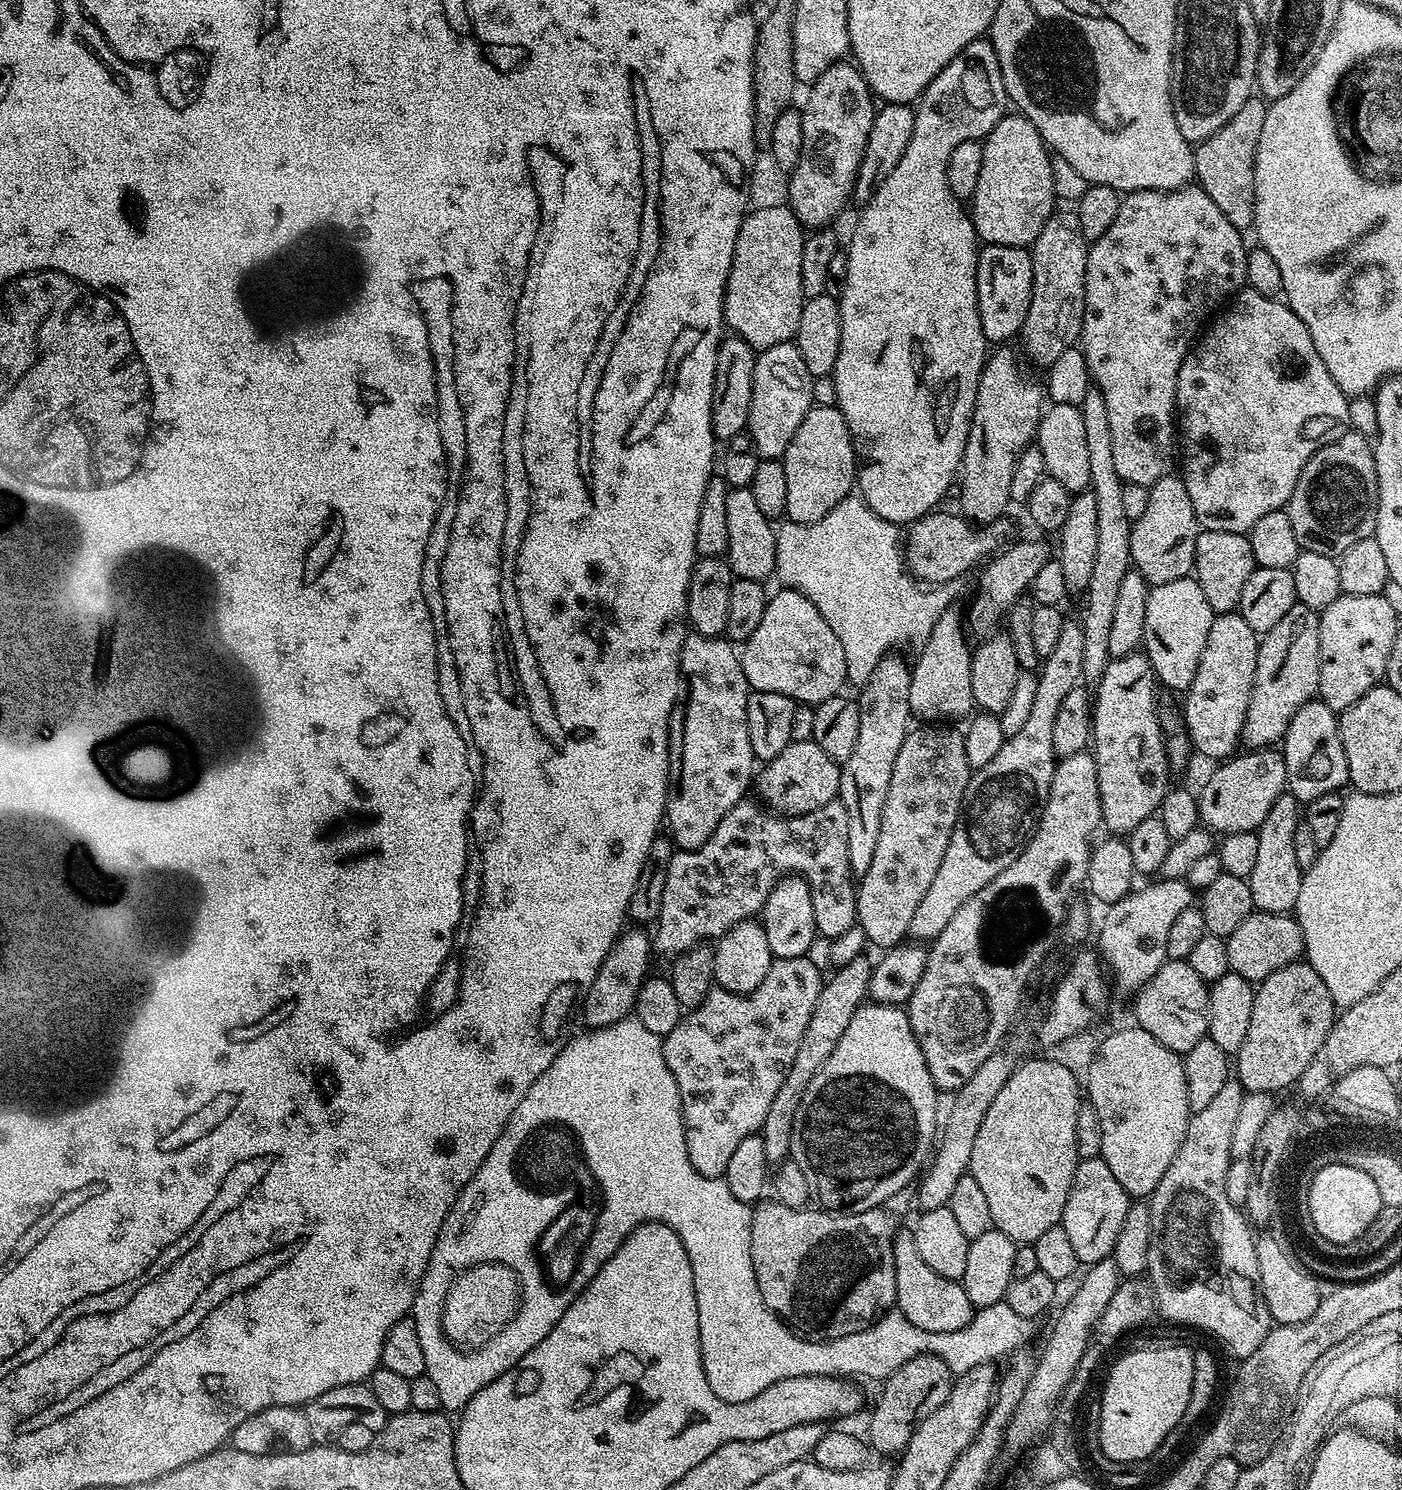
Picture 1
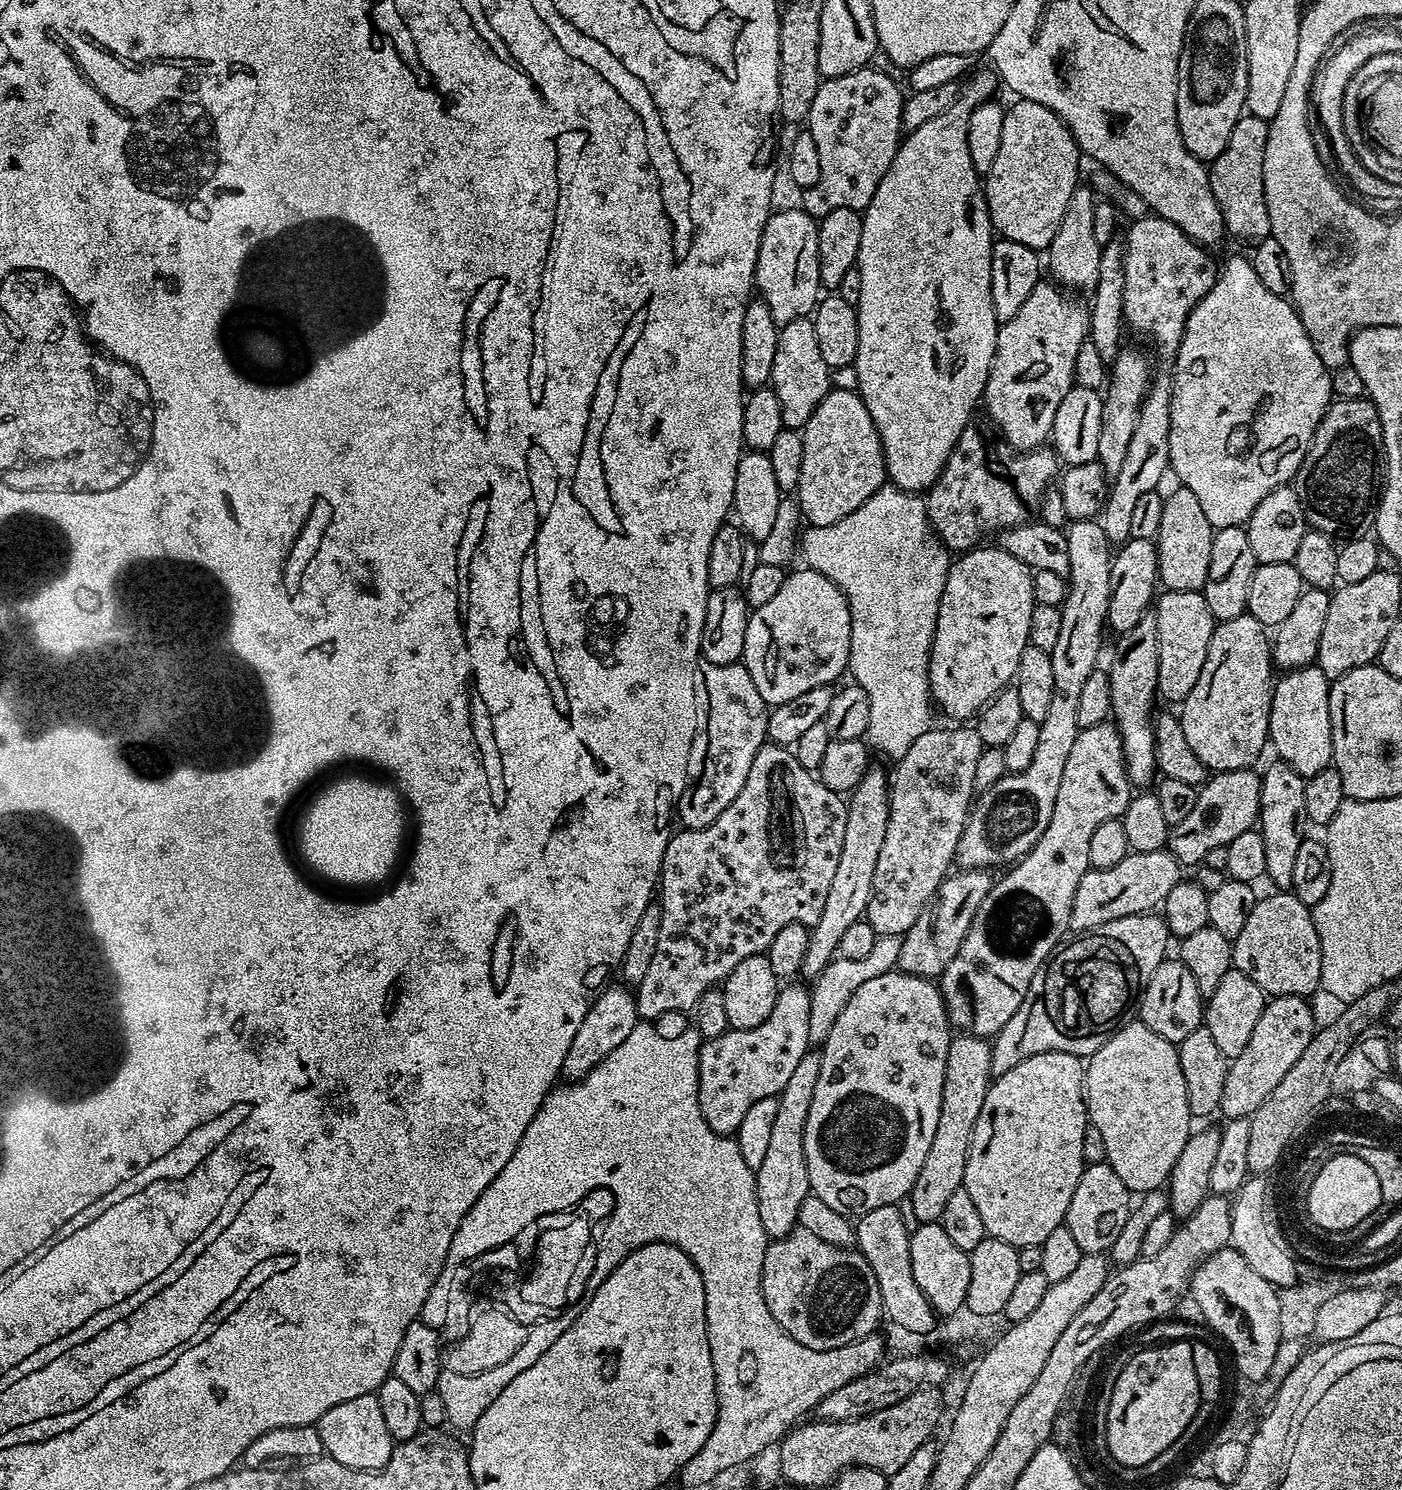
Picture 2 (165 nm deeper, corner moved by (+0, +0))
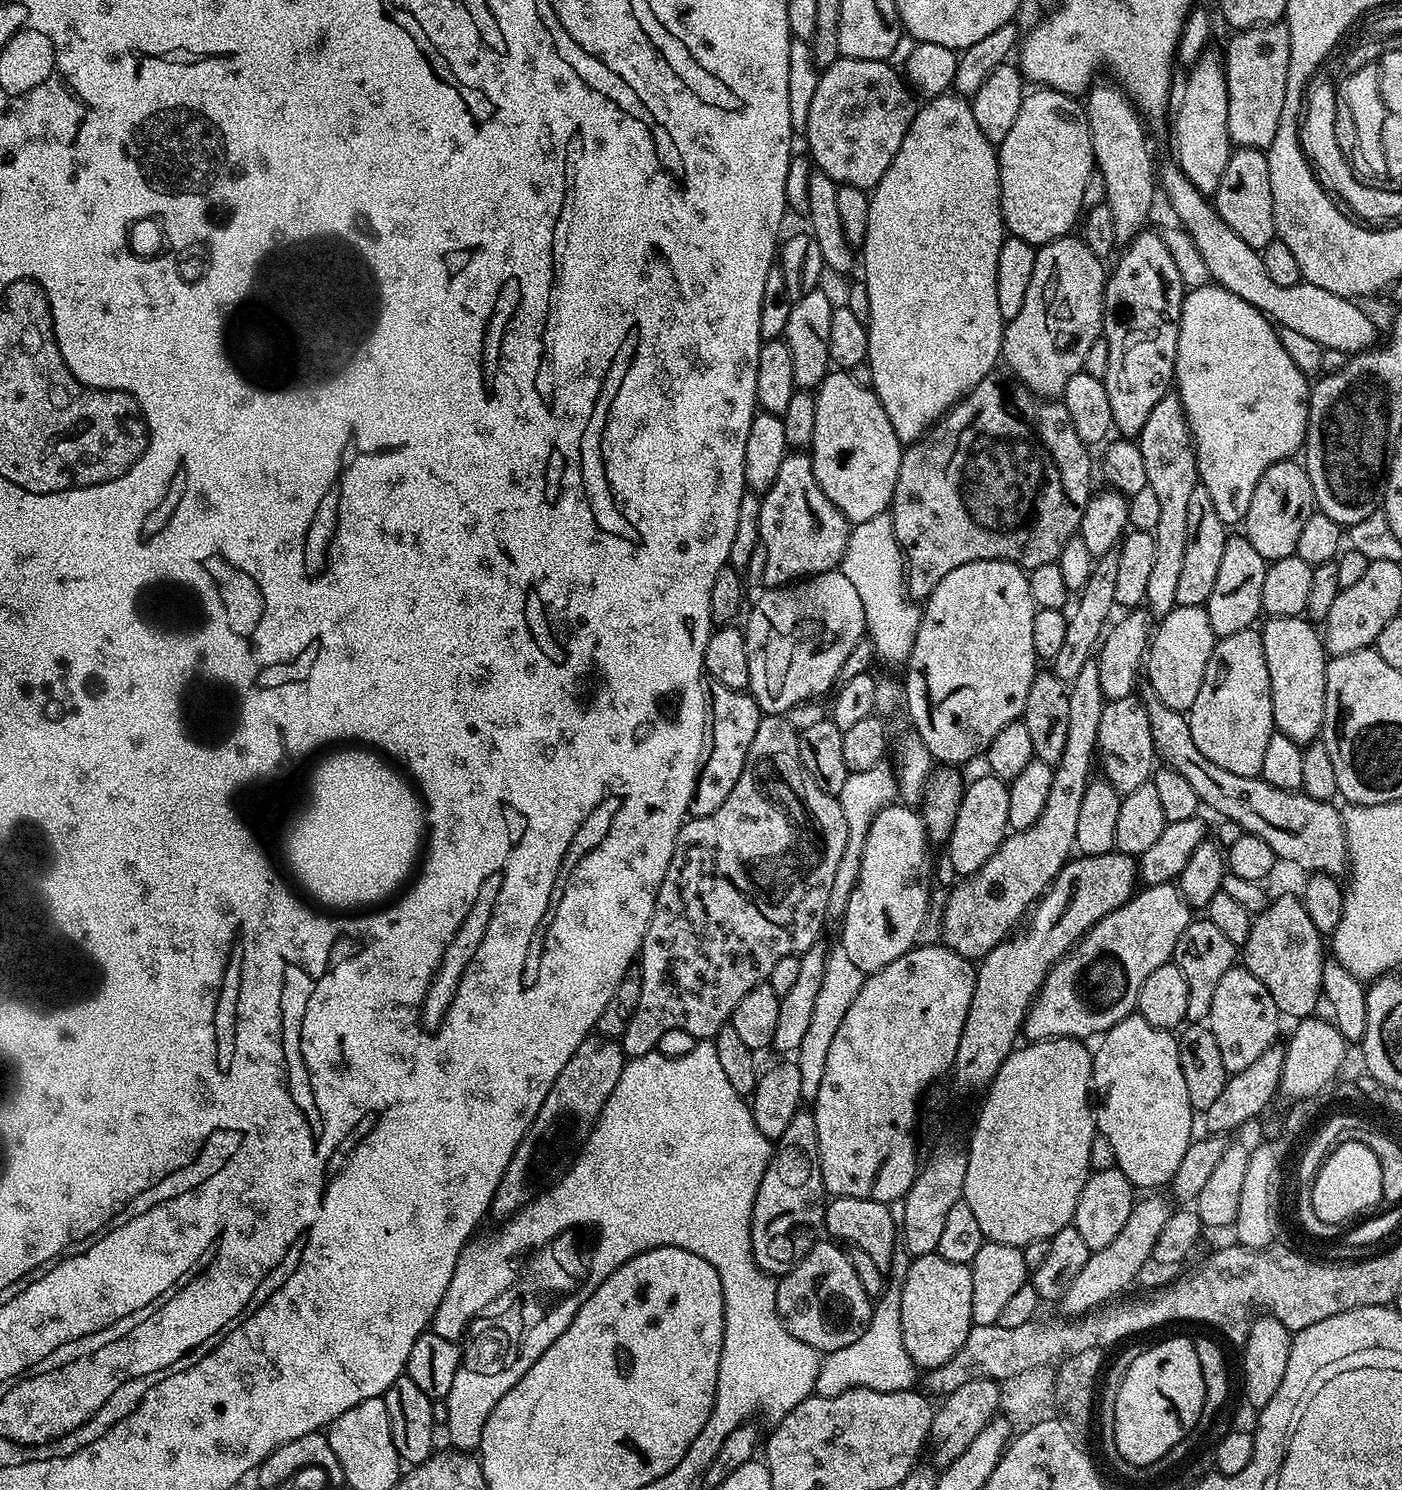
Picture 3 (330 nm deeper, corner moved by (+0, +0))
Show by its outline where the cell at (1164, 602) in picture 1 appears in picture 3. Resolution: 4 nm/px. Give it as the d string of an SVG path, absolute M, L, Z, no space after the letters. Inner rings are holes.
M1177 604L1170 610L1170 614L1159 617L1146 653L1146 684L1154 690L1159 700L1166 702L1170 710L1178 710L1186 714L1194 706L1194 698L1198 698L1198 690L1202 690L1202 678L1206 678L1206 662L1210 662L1210 654L1214 650L1217 639L1210 626L1207 607Z

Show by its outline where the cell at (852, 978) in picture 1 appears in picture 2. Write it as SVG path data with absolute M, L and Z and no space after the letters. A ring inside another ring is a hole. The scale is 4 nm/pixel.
M809 1050L798 1061L790 1079L778 1097L778 1114L774 1117L774 1127L770 1133L770 1143L766 1150L766 1159L762 1166L754 1171L756 1174L756 1197L758 1198L758 1218L762 1218L762 1226L770 1238L785 1236L787 1232L797 1227L798 1206L810 1195L810 1174L806 1170L806 1150L804 1139L806 1138L806 1118L810 1115L810 1101L814 1099L814 1086L818 1086L818 1074L822 1074L822 1058L820 1052Z

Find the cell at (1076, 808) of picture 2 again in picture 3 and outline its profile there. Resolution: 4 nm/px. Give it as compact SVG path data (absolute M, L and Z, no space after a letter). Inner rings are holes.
M1131 695L1105 703L1096 731L1095 755L1098 757L1099 771L1100 768L1104 771L1101 772L1103 779L1111 782L1117 792L1123 794L1138 790L1138 786L1149 783L1158 757L1150 738L1150 718L1143 700Z

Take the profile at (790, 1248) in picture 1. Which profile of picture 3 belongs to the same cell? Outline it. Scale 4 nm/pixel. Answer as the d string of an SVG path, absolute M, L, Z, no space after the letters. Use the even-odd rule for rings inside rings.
M818 1242L806 1254L806 1258L802 1258L798 1266L794 1266L794 1270L776 1280L776 1309L782 1326L794 1338L798 1338L798 1342L806 1342L806 1346L814 1346L822 1354L842 1350L842 1346L850 1346L850 1342L855 1342L868 1327L874 1311L873 1301L866 1294L866 1290L862 1290L858 1274L854 1274L848 1252L840 1249L843 1247L839 1243L827 1243Z

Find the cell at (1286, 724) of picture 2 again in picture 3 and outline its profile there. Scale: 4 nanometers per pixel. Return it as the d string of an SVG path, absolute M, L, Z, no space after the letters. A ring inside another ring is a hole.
M1274 616L1263 624L1259 634L1262 650L1266 650L1266 670L1270 670L1275 731L1286 734L1295 744L1311 744L1323 733L1326 714L1326 666L1330 657L1324 650L1321 633L1304 616Z

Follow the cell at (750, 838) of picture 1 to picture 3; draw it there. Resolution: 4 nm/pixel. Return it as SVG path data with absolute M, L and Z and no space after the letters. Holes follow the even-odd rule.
M764 714L758 722L758 734L754 734L754 742L750 742L750 750L746 754L746 766L742 766L742 774L738 774L738 782L734 782L734 790L730 790L730 798L714 810L709 816L693 816L685 819L684 825L674 846L674 854L670 858L670 866L666 866L666 874L662 878L662 886L654 902L654 914L650 918L650 926L644 935L644 945L640 947L638 967L642 974L642 999L638 1001L638 1010L630 1018L630 1026L626 1026L626 1034L622 1038L625 1057L645 1056L655 1049L658 1038L666 1034L666 1030L686 1030L686 1034L695 1036L697 1041L708 1042L716 1037L718 1030L731 1021L734 1010L750 990L765 983L768 976L787 956L799 957L800 953L810 950L820 939L820 931L826 924L827 903L830 899L831 886L837 873L838 862L842 859L846 848L847 826L842 806L837 797L826 794L810 778L810 774L802 766L800 757L800 738L796 728L787 715Z

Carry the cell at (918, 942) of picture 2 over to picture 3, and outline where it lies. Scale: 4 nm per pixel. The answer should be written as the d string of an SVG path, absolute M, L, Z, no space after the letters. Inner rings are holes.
M1095 659L1088 660L1086 666L1082 666L1082 674L1068 684L1068 697L1070 711L1066 746L1062 749L1059 764L1053 767L1050 794L1046 794L1042 814L1032 827L1005 836L986 866L982 866L975 876L961 879L960 885L949 894L944 904L944 917L940 920L940 932L944 935L942 943L973 962L983 960L984 955L1001 944L1029 915L1030 909L1047 892L1052 879L1063 870L1076 847L1078 813L1082 794L1086 794L1086 786L1093 775L1092 768L1094 772L1096 731L1106 703L1098 686Z

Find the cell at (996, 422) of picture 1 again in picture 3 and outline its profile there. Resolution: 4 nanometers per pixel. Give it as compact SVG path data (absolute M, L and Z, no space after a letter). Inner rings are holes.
M1069 234L1050 241L1049 244L1041 244L1036 248L1036 257L1034 258L1034 274L1030 278L1030 286L1026 289L1026 299L1022 301L1022 310L1018 310L1018 314L1013 320L1007 321L1004 330L1004 347L1002 349L1002 360L1006 365L1007 371L1011 373L1015 379L1021 384L1025 384L1030 391L1035 392L1038 396L1045 398L1063 397L1066 390L1066 382L1070 382L1070 378L1074 378L1074 374L1081 372L1084 366L1084 359L1090 346L1094 346L1096 340L1101 339L1104 331L1104 285L1106 283L1106 267L1105 261L1101 257L1094 254L1094 250L1090 250L1090 246L1086 246L1086 242L1079 235Z

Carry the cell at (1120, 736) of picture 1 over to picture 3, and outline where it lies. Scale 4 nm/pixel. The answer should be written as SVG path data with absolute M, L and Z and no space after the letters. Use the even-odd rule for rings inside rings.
M1179 395L1164 396L1162 402L1158 402L1158 406L1154 406L1154 410L1150 410L1150 418L1146 418L1146 426L1142 426L1138 443L1142 450L1142 463L1146 466L1147 487L1154 490L1154 495L1158 497L1161 508L1158 526L1154 533L1154 567L1146 585L1146 598L1144 599L1147 611L1153 617L1159 618L1170 614L1170 610L1177 605L1178 577L1182 571L1183 556L1186 555L1186 509L1190 503L1191 492L1198 486L1196 450L1192 447L1192 435L1188 432L1188 420L1184 417L1184 407Z

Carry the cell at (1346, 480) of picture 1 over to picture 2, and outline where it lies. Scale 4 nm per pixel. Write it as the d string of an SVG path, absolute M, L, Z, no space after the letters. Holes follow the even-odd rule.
M1333 399L1304 455L1304 461L1294 477L1294 487L1302 502L1304 519L1309 529L1324 532L1333 538L1351 538L1367 533L1376 523L1376 510L1380 506L1382 477L1386 469L1381 456L1380 424L1372 401Z

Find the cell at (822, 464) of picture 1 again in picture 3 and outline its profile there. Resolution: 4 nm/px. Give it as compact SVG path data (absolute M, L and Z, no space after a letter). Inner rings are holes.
M848 370L829 371L820 387L815 389L814 438L810 445L810 455L814 478L818 478L822 494L826 494L826 498L838 506L849 525L855 526L889 511L904 448L898 434L894 434L894 426L890 426L890 418L886 418L886 410L875 392L867 383L859 384L852 376L855 375Z

